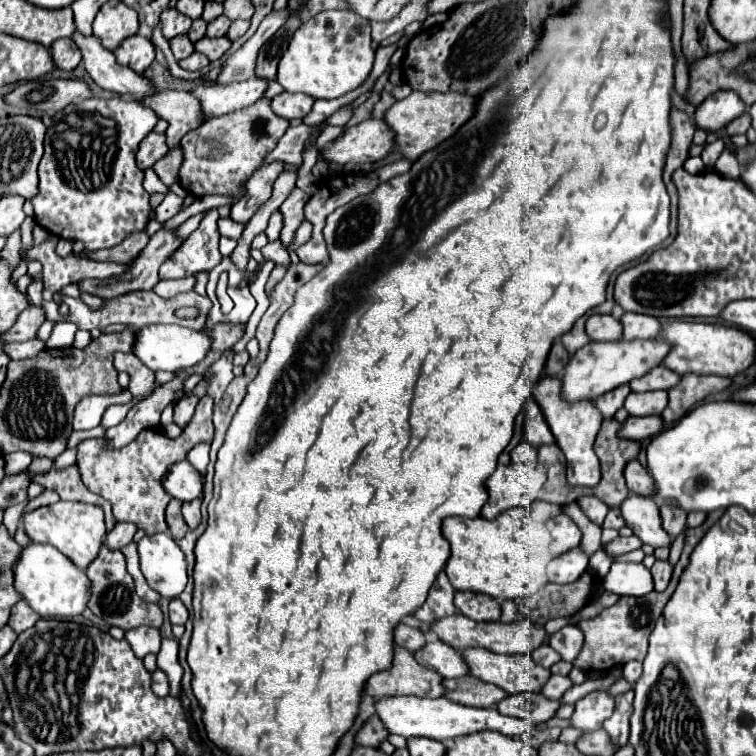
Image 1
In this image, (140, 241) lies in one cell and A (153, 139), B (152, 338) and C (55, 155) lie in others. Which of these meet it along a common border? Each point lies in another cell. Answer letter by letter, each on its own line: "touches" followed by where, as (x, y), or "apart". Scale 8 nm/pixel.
A: apart
B: apart
C: touches (116, 244)

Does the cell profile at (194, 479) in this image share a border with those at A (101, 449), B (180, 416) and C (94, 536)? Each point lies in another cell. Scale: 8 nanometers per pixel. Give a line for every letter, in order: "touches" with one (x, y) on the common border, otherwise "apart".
A: touches (165, 473)
B: apart
C: apart

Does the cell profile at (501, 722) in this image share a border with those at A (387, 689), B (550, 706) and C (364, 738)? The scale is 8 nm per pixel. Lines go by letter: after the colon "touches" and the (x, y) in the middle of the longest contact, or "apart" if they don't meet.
A: touches (411, 695)
B: touches (514, 716)
C: touches (383, 723)

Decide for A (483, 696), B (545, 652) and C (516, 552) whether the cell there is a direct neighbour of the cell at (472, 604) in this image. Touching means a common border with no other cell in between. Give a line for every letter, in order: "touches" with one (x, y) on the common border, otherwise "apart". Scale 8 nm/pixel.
A: apart
B: apart
C: touches (480, 592)

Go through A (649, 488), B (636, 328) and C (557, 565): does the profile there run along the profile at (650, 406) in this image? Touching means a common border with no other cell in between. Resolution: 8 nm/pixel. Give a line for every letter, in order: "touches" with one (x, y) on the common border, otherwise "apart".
A: apart
B: apart
C: apart

